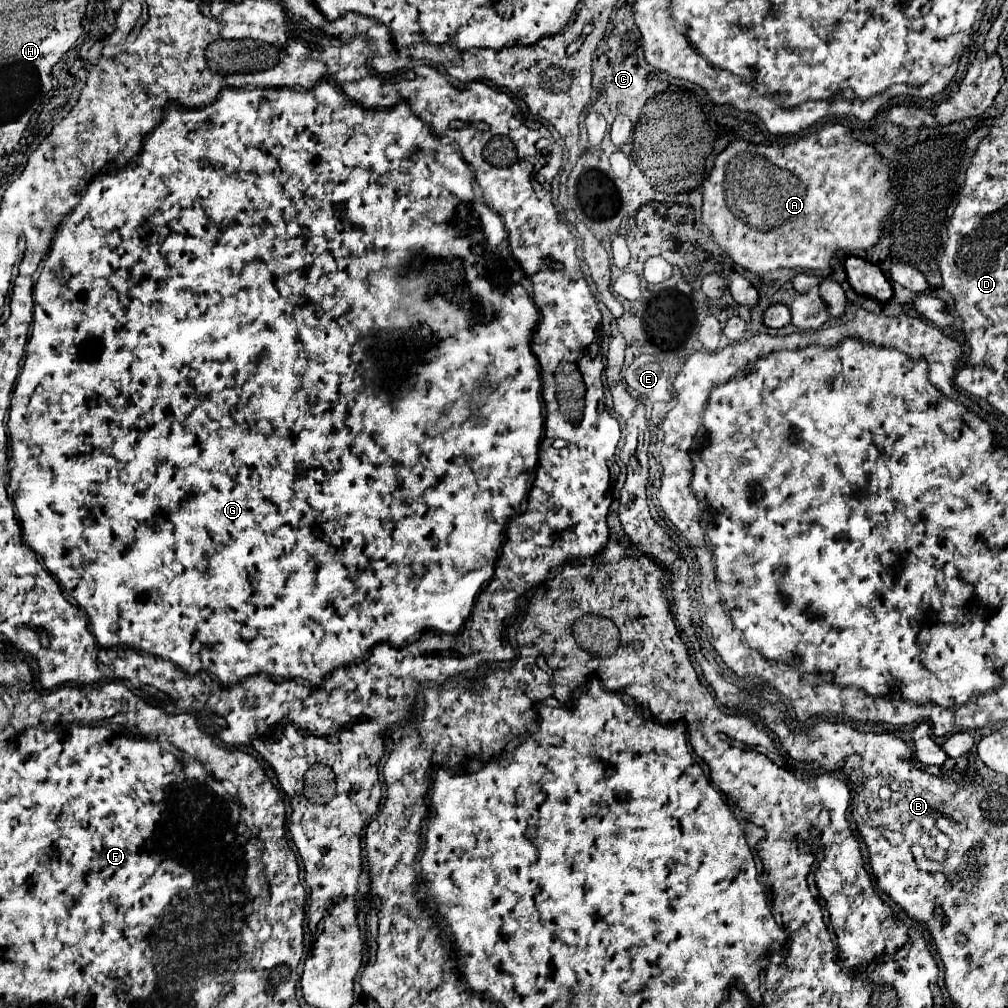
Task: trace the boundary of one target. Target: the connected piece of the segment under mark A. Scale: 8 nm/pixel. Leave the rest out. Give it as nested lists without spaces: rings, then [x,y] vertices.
[[[829,125],[822,127],[819,131],[801,137],[795,143],[783,145],[783,147],[763,147],[763,145],[753,145],[743,139],[737,139],[727,145],[727,149],[715,159],[715,167],[707,181],[703,183],[703,223],[711,229],[713,239],[721,249],[725,249],[731,259],[741,265],[743,269],[749,269],[753,273],[765,275],[769,271],[775,271],[779,267],[801,267],[801,269],[827,269],[829,259],[835,255],[835,251],[847,251],[847,249],[867,249],[877,243],[881,237],[881,227],[885,221],[885,215],[889,207],[893,205],[893,199],[889,195],[891,183],[889,183],[889,171],[887,171],[887,161],[883,161],[871,145],[863,145],[859,141],[853,141],[849,131],[843,125]]]

